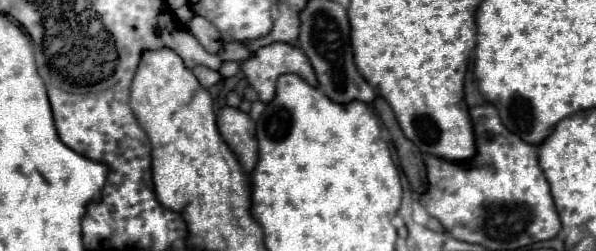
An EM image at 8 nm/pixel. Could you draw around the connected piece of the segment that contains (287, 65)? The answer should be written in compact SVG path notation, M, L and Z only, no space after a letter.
M273 43L259 49L251 59L243 61L243 73L263 103L275 99L275 83L285 73L299 75L313 87L319 85L309 59L289 43Z

